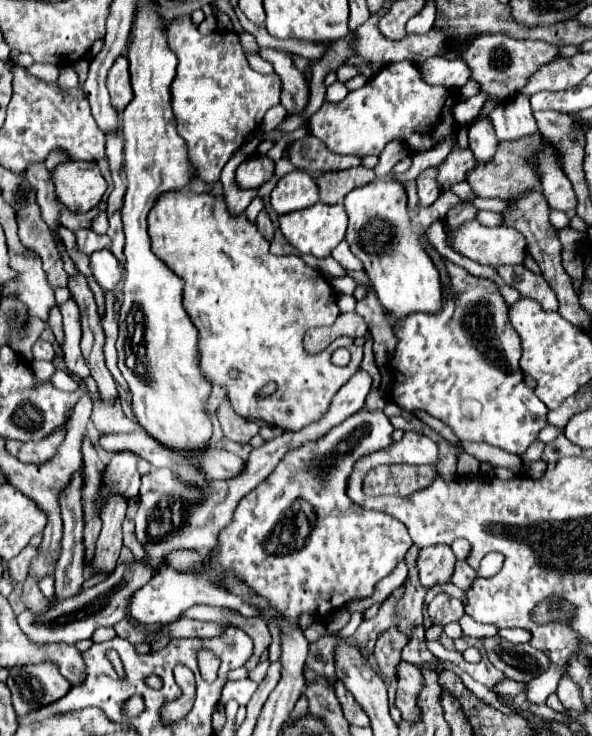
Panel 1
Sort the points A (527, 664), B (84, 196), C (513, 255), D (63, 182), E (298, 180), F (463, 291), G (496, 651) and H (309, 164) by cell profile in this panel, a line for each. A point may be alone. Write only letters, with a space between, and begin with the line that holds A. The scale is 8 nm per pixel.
A G
B D
C
E
F
H

